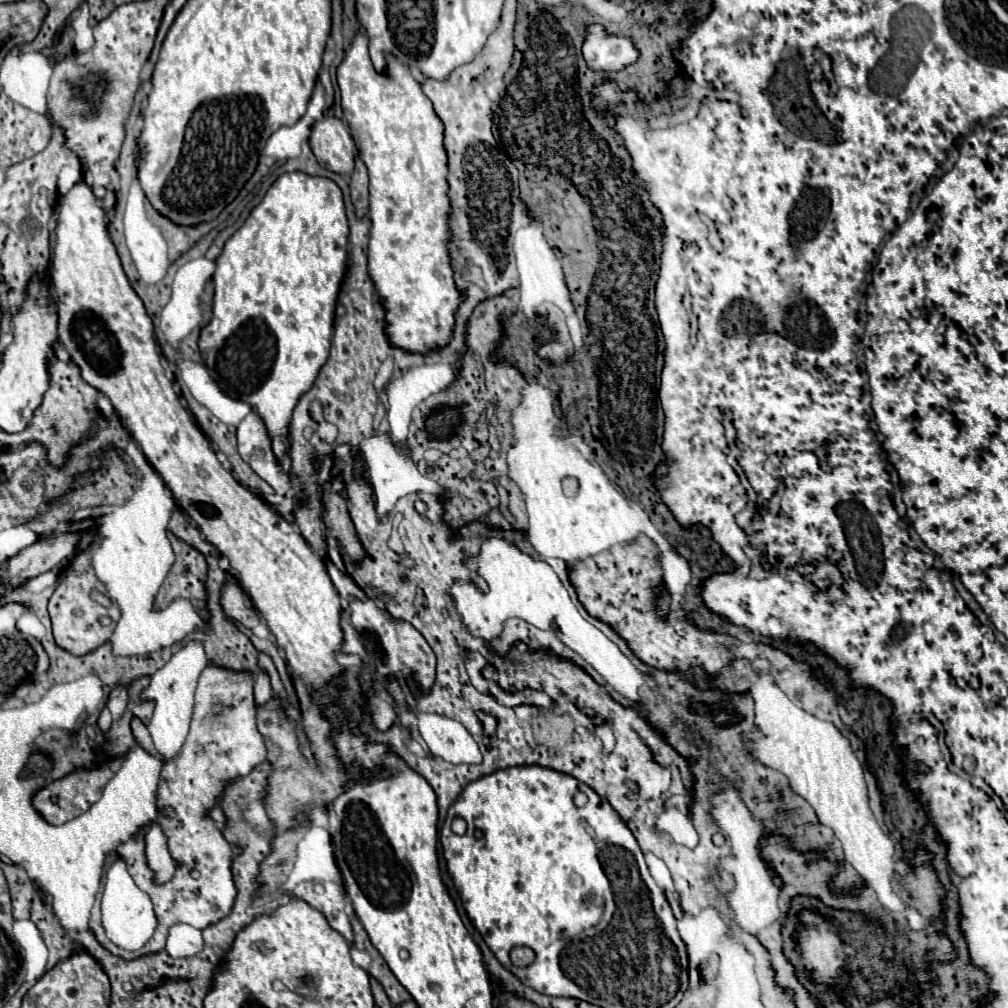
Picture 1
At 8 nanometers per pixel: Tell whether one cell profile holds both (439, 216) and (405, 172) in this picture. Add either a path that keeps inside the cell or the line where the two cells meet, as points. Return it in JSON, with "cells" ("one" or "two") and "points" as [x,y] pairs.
{"cells":"one","points":[[424,197]]}

